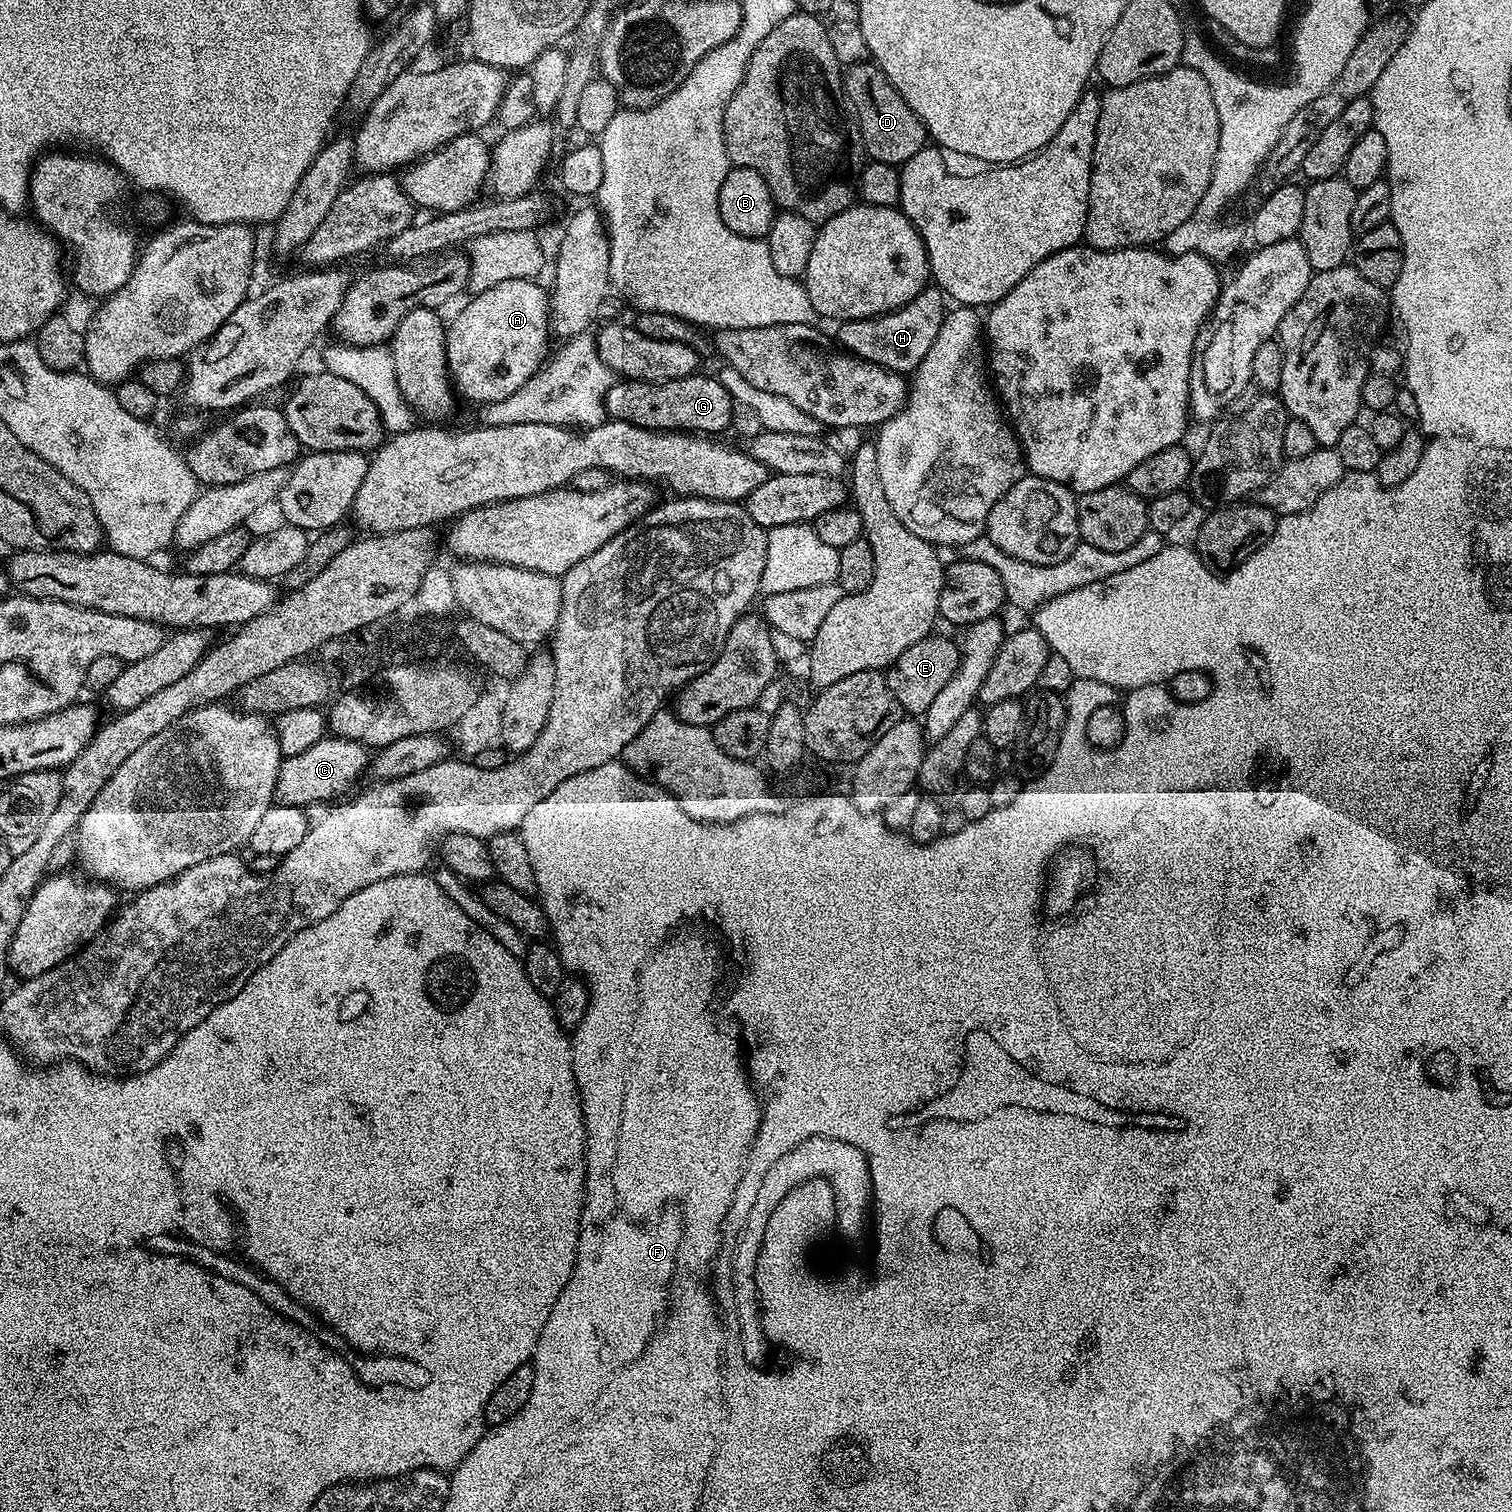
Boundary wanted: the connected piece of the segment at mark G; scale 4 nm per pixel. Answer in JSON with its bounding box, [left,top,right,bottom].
[604,375,732,434]

